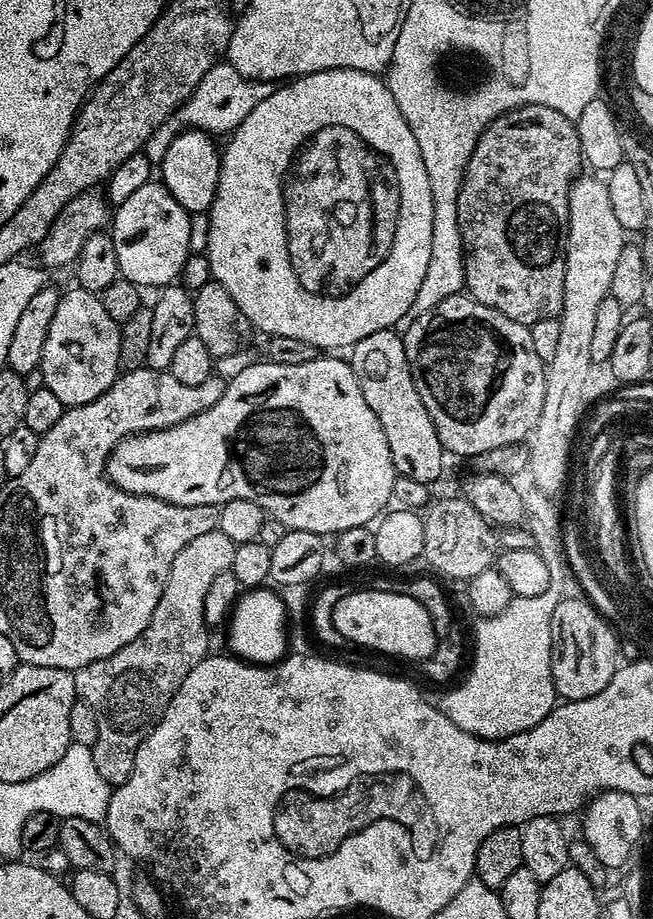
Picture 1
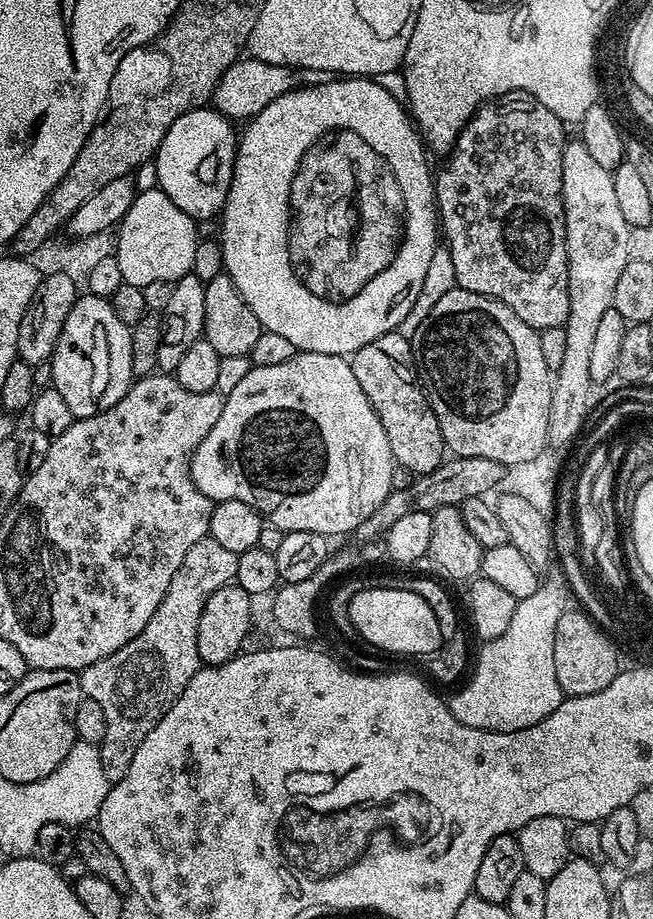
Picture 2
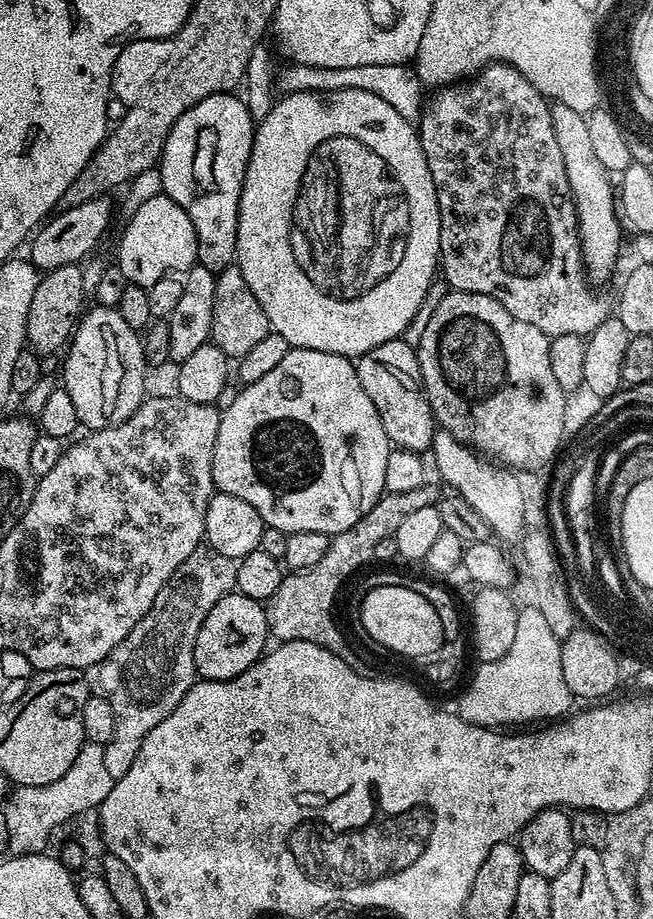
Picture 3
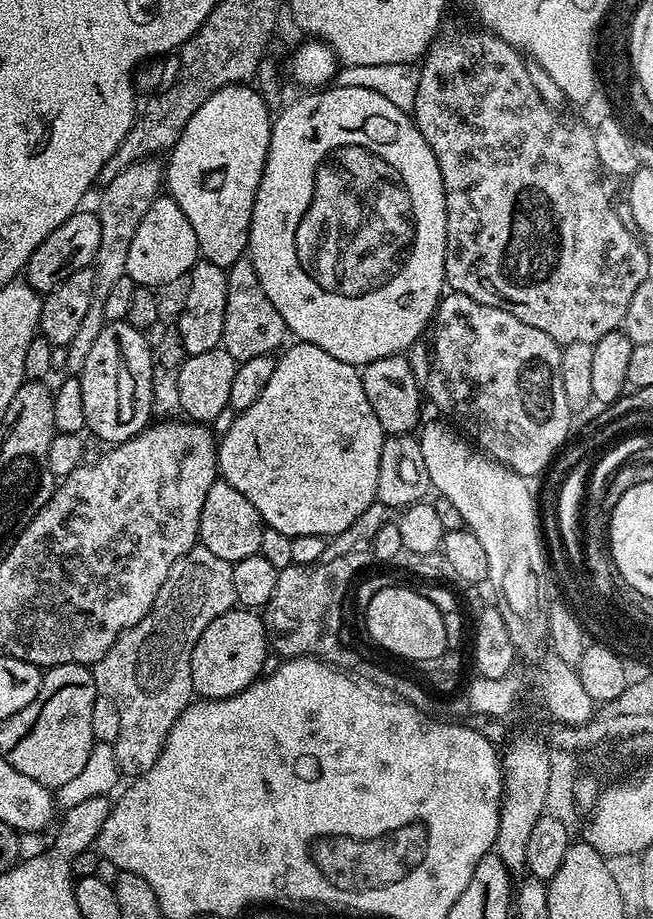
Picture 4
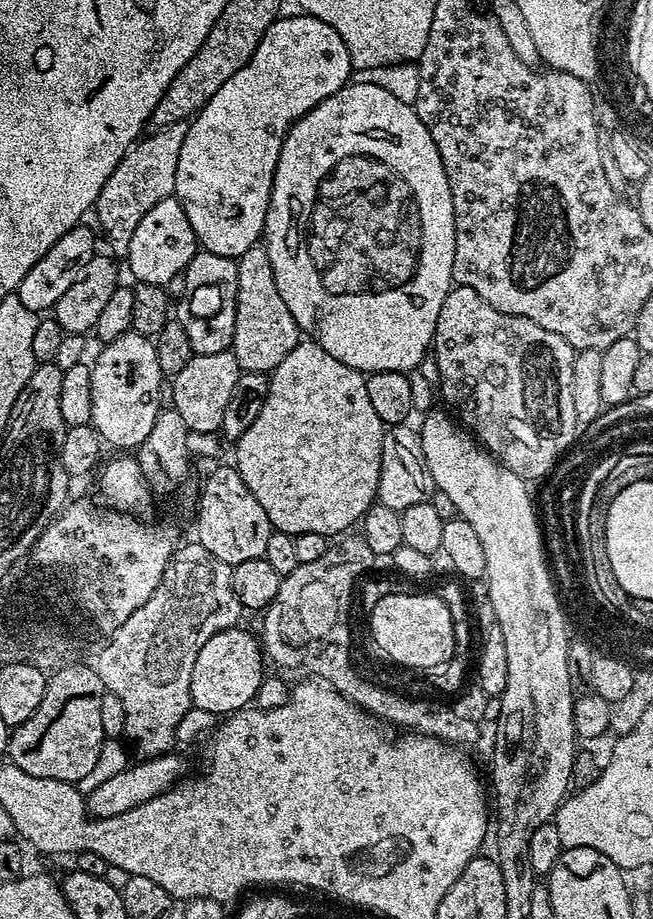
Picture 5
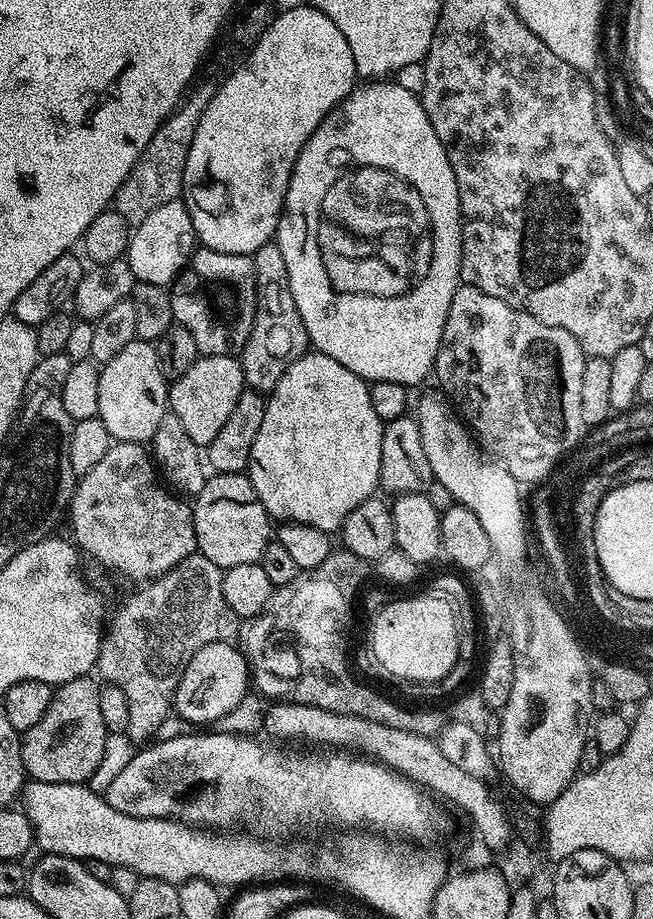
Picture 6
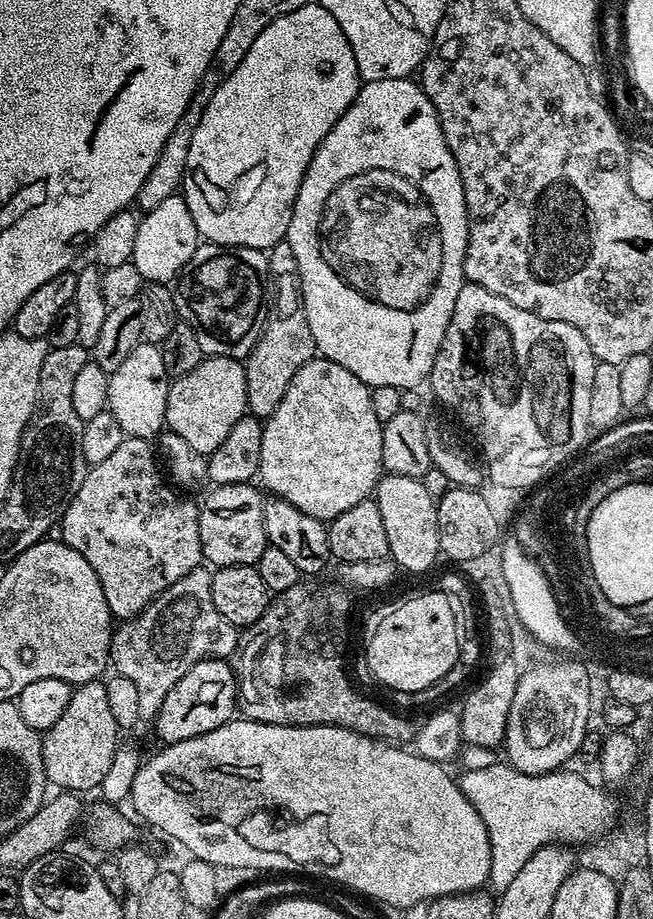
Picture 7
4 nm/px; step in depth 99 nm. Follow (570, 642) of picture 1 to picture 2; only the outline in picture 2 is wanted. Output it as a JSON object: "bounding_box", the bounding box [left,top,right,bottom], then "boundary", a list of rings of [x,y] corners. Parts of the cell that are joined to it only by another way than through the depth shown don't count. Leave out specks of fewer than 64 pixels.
{"bounding_box":[554,610,618,697],"boundary":[[[565,610],[556,623],[554,634],[554,670],[558,674],[558,686],[565,697],[589,696],[606,690],[614,682],[618,671],[616,648],[613,637],[602,629],[592,617],[583,610]]]}

